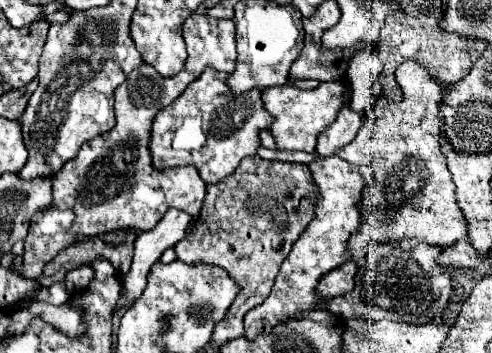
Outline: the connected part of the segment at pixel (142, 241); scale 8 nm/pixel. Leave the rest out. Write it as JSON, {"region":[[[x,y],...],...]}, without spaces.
{"region":[[[169,208],[167,216],[163,216],[163,220],[155,228],[141,232],[137,236],[131,270],[123,276],[123,284],[127,288],[127,294],[123,300],[127,300],[127,302],[119,302],[115,306],[115,310],[119,310],[121,306],[129,306],[131,300],[141,296],[141,292],[147,284],[149,268],[159,260],[159,256],[167,248],[175,246],[179,240],[185,238],[185,230],[191,220],[193,220],[193,216],[187,212],[177,214],[177,208]]]}

